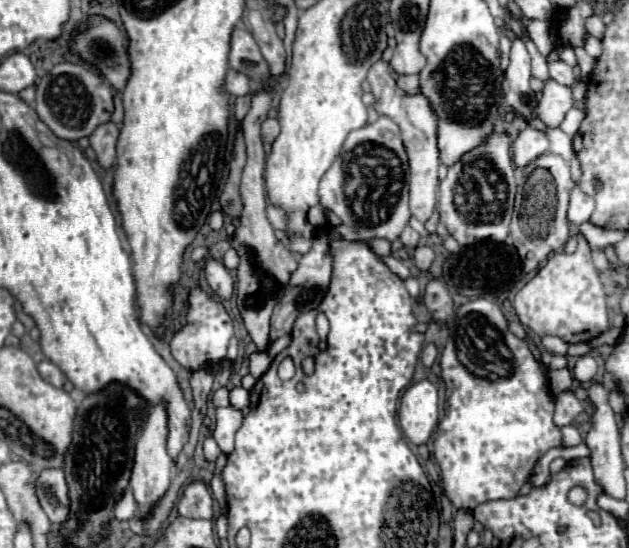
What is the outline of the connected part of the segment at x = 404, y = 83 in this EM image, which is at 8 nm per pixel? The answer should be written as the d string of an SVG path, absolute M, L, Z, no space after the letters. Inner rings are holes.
M394 75L396 83L400 89L404 89L408 95L416 95L418 93L418 75L404 75L404 77L398 77Z

